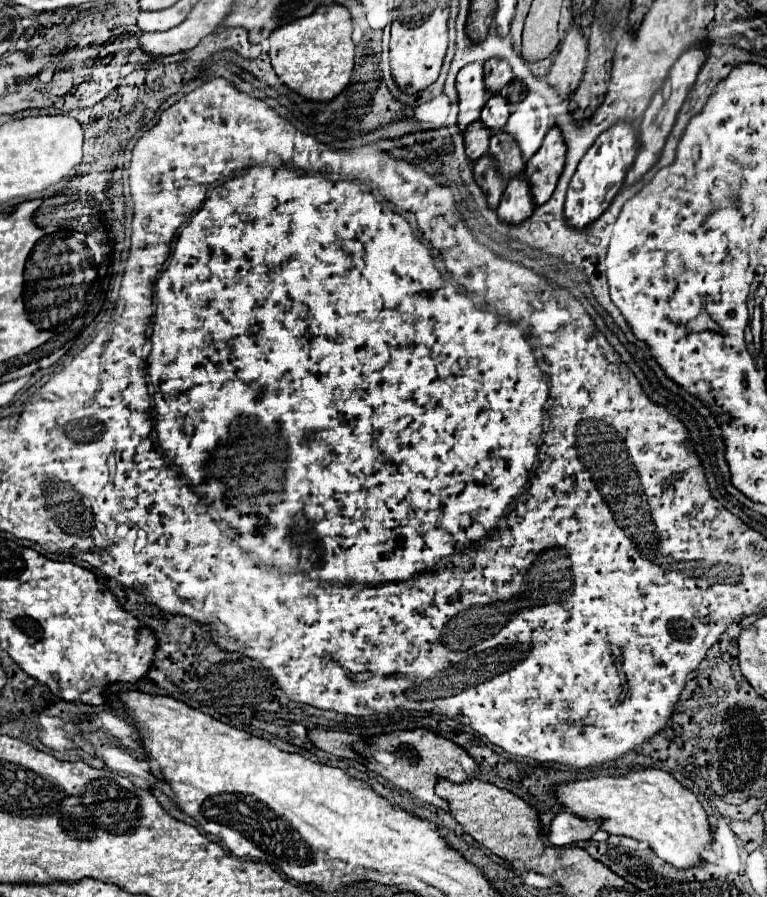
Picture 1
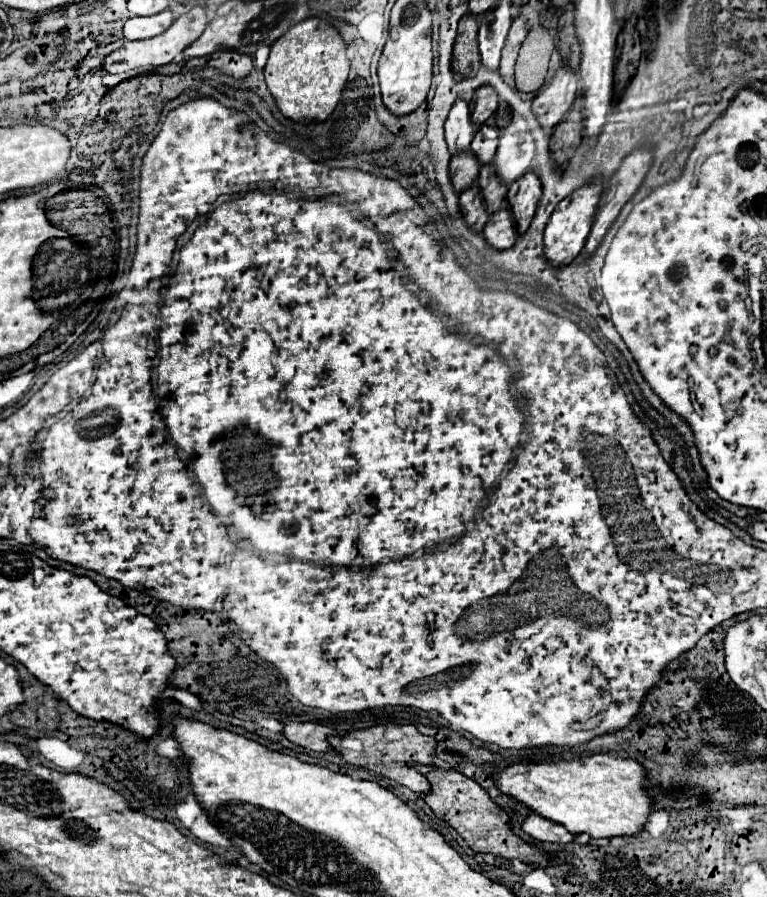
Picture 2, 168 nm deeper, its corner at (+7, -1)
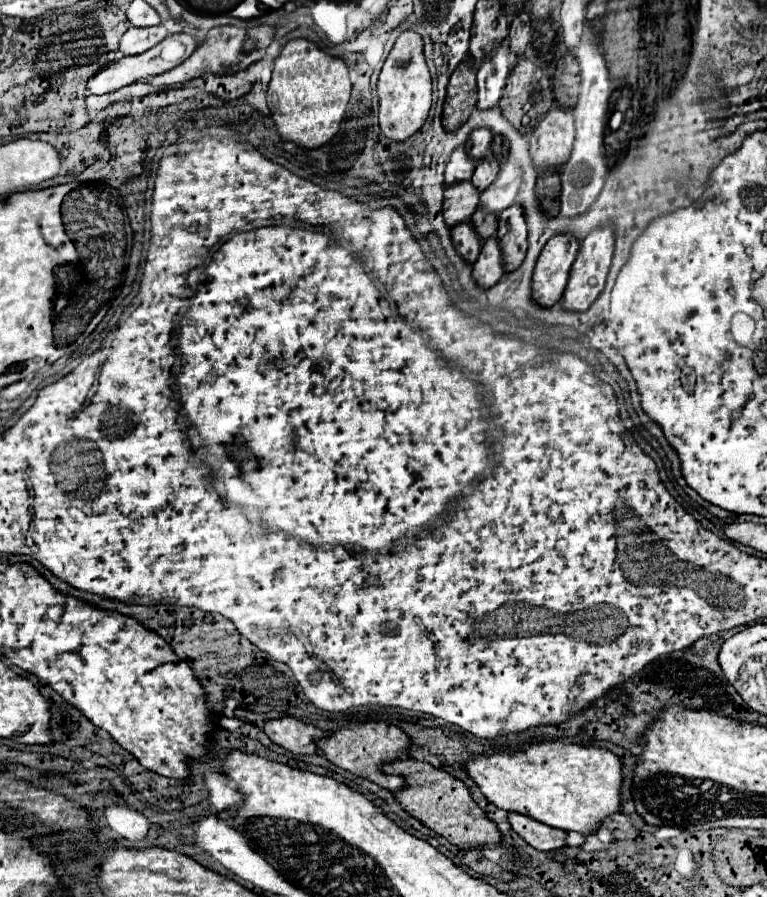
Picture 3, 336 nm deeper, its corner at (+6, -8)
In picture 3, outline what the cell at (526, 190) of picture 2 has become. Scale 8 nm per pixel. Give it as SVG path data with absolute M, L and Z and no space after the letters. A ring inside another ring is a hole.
M512 204L504 212L500 212L496 236L504 252L504 270L516 270L522 264L528 248L528 226L524 220L524 208L520 208L520 204Z

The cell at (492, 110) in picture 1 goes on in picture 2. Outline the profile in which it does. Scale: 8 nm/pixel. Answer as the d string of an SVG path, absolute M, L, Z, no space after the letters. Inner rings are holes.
M483 125L483 129L477 131L471 143L471 153L477 157L479 165L487 165L493 161L495 151L497 151L497 129Z

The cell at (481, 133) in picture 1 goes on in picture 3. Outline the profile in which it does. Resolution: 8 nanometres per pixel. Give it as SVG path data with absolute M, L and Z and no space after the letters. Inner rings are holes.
M456 182L444 190L444 220L448 226L468 222L480 200L480 190L472 182Z

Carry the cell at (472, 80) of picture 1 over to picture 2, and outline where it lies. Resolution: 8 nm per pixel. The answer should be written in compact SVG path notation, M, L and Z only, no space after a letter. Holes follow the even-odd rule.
M457 101L445 123L445 139L447 139L451 155L469 151L469 145L477 133L475 125L471 125L471 117L467 109L469 109L467 101Z

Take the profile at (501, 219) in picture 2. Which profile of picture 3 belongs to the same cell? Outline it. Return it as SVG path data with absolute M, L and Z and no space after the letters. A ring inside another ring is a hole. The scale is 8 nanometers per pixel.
M498 238L486 240L482 246L482 252L474 264L474 278L480 286L488 288L496 284L504 274L504 264L502 264L502 250Z

